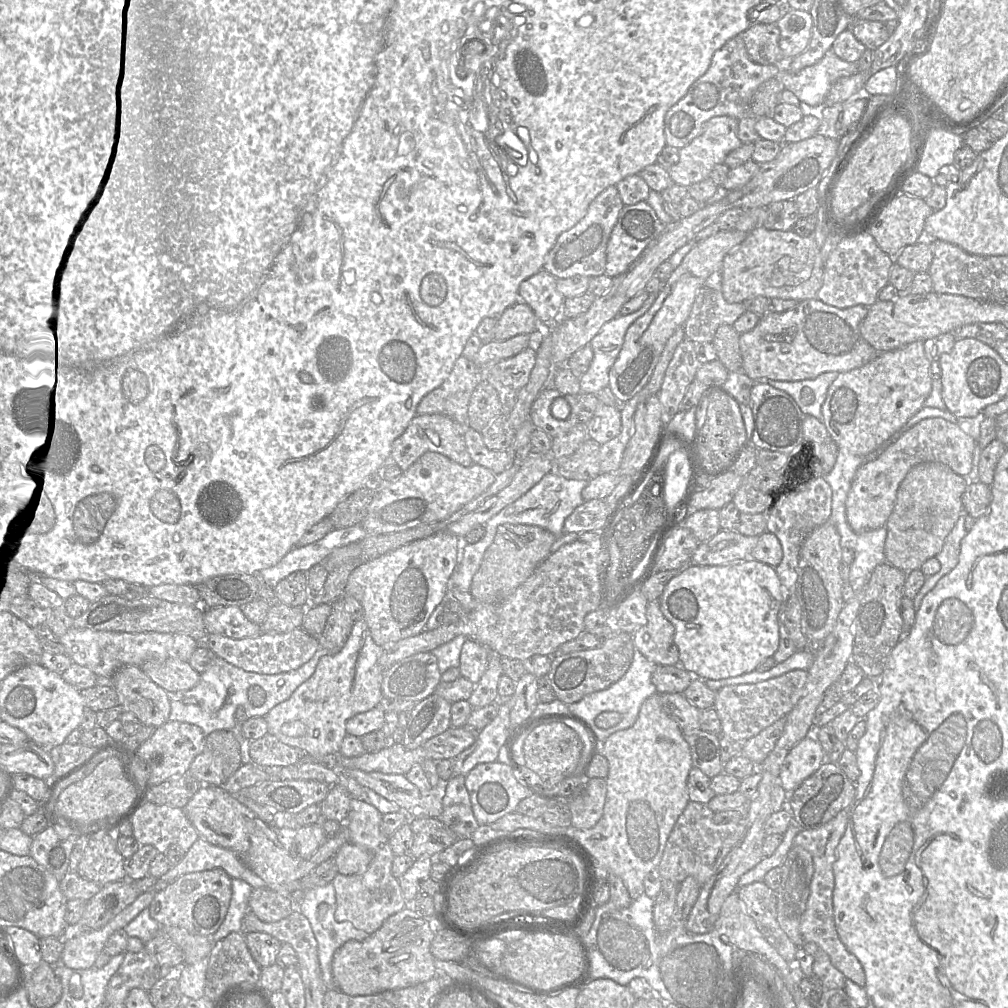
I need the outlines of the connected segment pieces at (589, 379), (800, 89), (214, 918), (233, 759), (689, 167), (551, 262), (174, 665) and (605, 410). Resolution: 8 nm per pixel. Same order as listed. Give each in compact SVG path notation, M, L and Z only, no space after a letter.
M649 293L637 311L625 316L618 315L606 322L590 341L593 359L587 372L579 378L581 393L595 394L608 387L609 371L619 355L627 329L649 310L657 296L658 293Z
M830 49L820 61L796 73L782 66L777 78L783 88L795 94L808 112L817 112L824 106L832 84L857 72L857 63L840 59Z
M220 868L180 876L158 891L148 907L151 917L161 926L184 928L192 934L212 936L223 923L232 897L230 876Z
M215 730L206 736L203 749L192 761L188 774L202 785L223 786L241 765L240 744L232 731Z
M717 116L709 119L699 136L688 145L679 149L679 161L668 169L668 174L675 184L689 187L694 183L709 178L717 164L723 164L726 156L743 143L737 136L738 120L731 116Z
M617 186L605 188L590 203L585 216L571 229L558 236L546 256L542 270L556 278L577 275L596 277L605 274L607 244L623 206Z
M170 656L163 662L148 661L141 670L167 692L190 690L199 683L200 674L189 664Z
M599 402L593 418L584 427L587 438L600 445L612 440L621 430L620 408Z

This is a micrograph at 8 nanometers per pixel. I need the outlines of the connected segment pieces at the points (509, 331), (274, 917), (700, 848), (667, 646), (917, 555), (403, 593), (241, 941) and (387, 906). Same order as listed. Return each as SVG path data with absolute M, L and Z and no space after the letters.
M518 301L498 316L493 341L504 341L519 334L530 335L539 327L540 323L531 307Z
M264 886L252 890L248 908L261 921L273 923L289 916L294 904L290 898Z
M690 801L676 821L667 840L658 870L663 879L682 883L688 876L694 877L703 886L713 877L726 856L743 840L749 817L726 824L714 822L714 812L707 804Z
M649 601L646 608L647 624L636 630L633 634L635 647L652 663L657 665L680 665L679 651L674 643L675 628L663 615L660 601Z
M939 462L912 467L898 488L894 509L885 525L885 562L908 573L935 557L963 513L962 495L967 485L966 477Z
M441 531L357 566L348 578L342 598L352 596L362 604L363 618L372 639L381 647L389 647L424 630L434 609L447 593L448 580L462 558L462 540Z
M232 932L215 942L208 957L208 968L204 985L204 997L221 1006L234 995L260 992L259 980L262 968L251 956L243 932Z
M351 798L350 811L346 820L349 842L369 851L371 862L362 873L355 875L338 873L332 881L337 906L335 920L351 922L356 929L363 930L368 935L378 930L388 917L407 906L398 880L391 871L395 855L389 845L389 837L381 832L382 816L371 804Z

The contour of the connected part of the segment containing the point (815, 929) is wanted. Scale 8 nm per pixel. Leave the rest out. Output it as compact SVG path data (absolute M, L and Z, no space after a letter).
M841 810L833 819L823 826L801 831L795 838L793 845L801 846L809 851L813 858L814 875L811 883L811 893L808 898L805 913L800 924L800 931L804 942L815 942L830 957L832 964L840 970L844 976L857 985L866 988L866 974L860 960L845 946L839 937L833 906L833 891L835 886L834 862L836 860L837 847L843 837L848 822L848 810Z

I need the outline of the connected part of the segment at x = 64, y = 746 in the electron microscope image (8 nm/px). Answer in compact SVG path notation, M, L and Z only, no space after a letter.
M64 742L47 749L54 763L53 778L47 781L49 785L86 763L93 756L94 748Z

